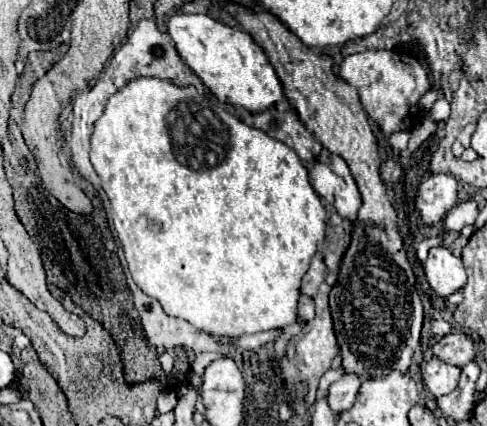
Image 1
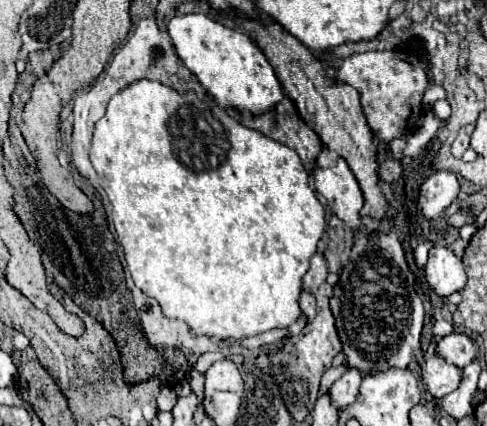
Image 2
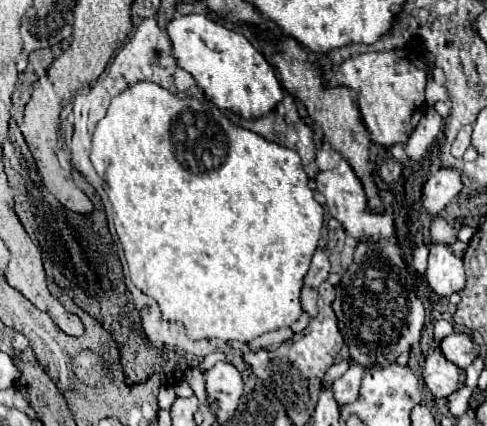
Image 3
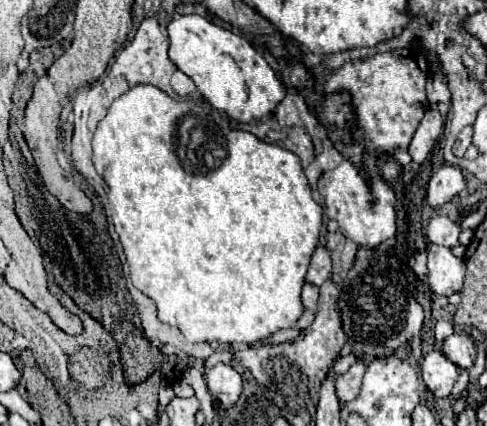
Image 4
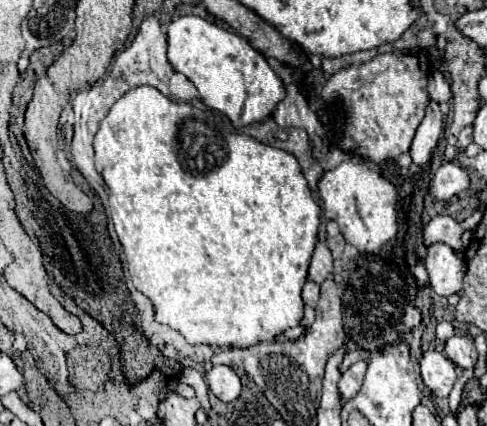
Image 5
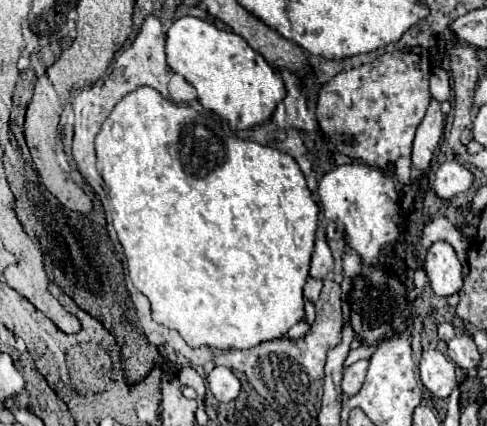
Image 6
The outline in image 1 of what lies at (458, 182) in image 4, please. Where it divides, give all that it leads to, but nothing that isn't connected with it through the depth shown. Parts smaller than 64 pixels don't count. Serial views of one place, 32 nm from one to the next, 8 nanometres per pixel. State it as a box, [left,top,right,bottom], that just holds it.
[416,174,458,224]

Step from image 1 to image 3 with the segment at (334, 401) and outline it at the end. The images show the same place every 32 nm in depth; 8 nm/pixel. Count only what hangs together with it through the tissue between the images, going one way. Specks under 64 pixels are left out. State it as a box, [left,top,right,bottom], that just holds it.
[332,364,366,404]

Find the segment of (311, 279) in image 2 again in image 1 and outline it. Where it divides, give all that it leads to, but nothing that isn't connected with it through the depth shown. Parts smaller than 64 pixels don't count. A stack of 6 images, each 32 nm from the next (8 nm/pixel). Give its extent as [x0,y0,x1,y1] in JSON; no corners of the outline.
[302,254,326,296]

